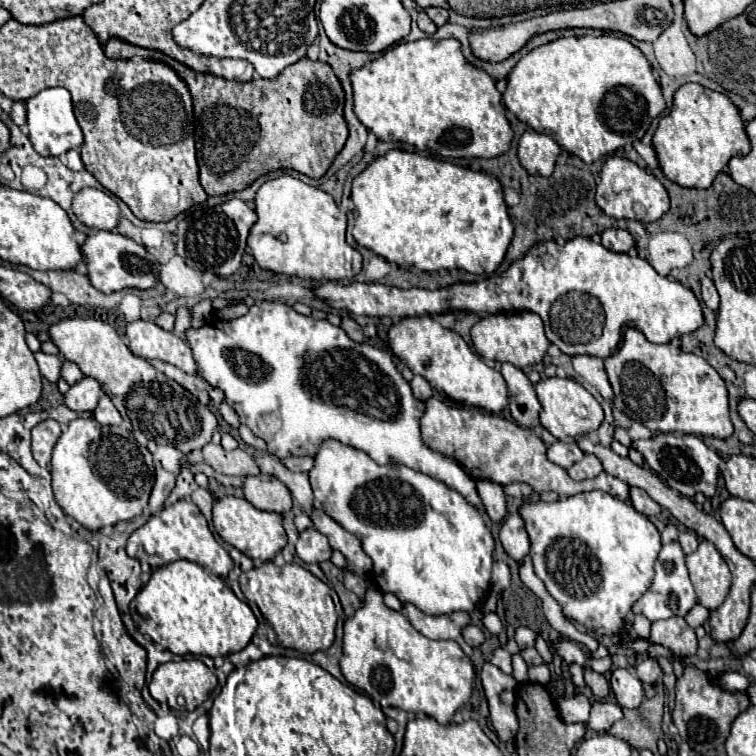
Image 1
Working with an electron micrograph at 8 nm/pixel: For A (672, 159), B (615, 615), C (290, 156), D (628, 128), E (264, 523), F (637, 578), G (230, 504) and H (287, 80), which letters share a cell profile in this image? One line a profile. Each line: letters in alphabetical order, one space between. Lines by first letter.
A
B F
C H
D
E G

